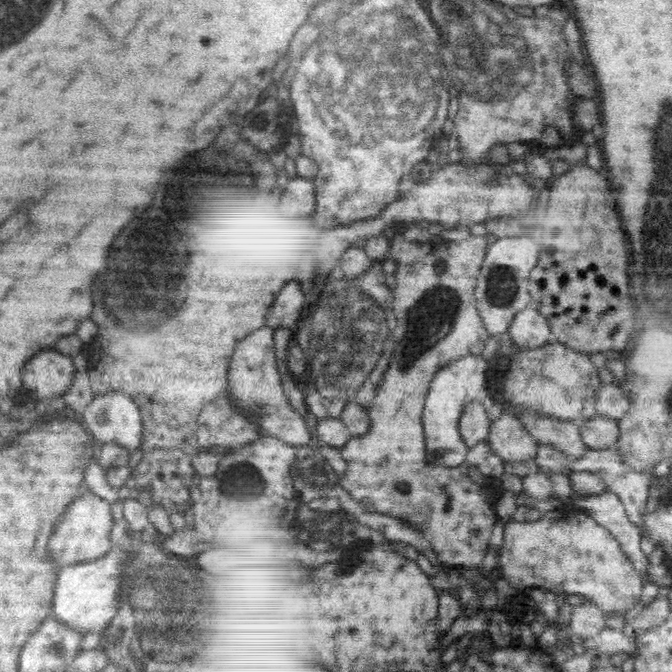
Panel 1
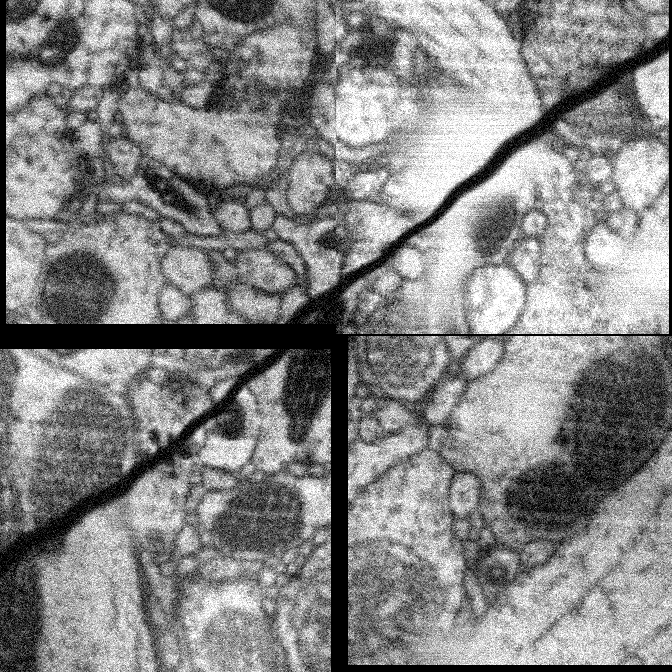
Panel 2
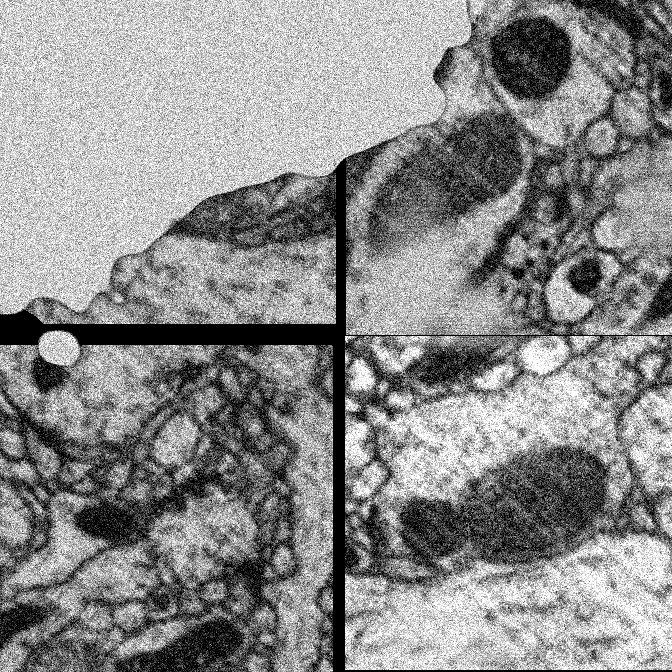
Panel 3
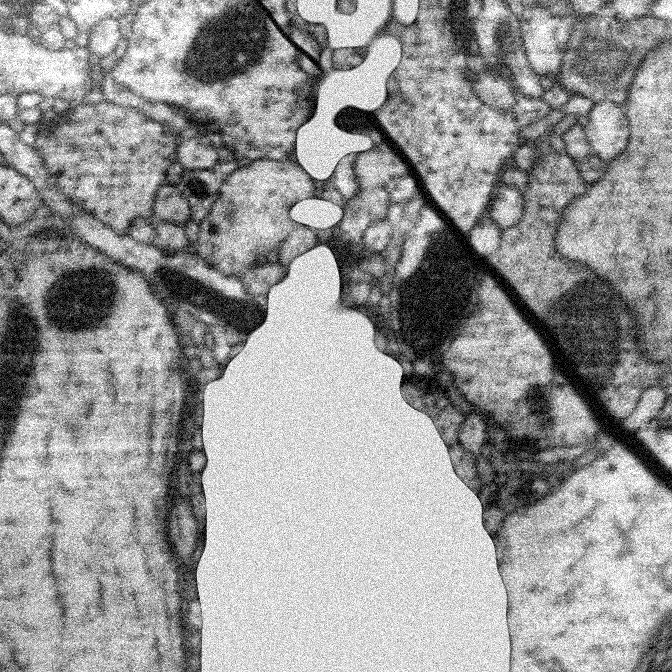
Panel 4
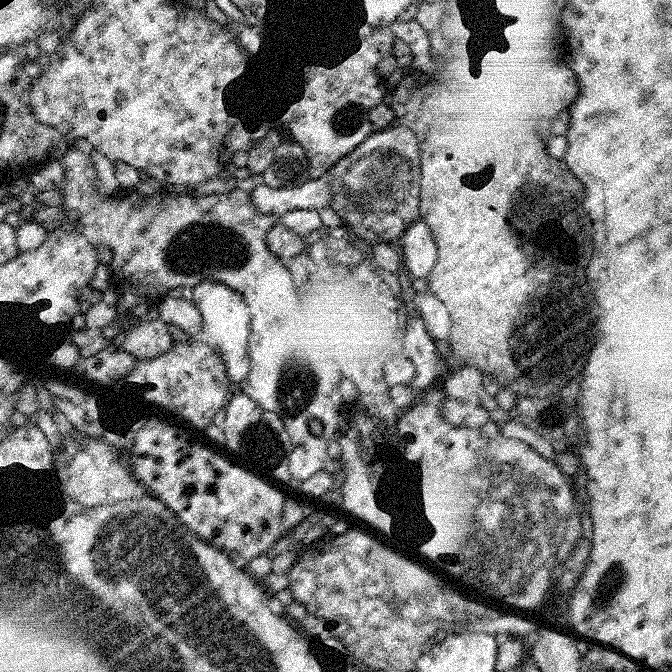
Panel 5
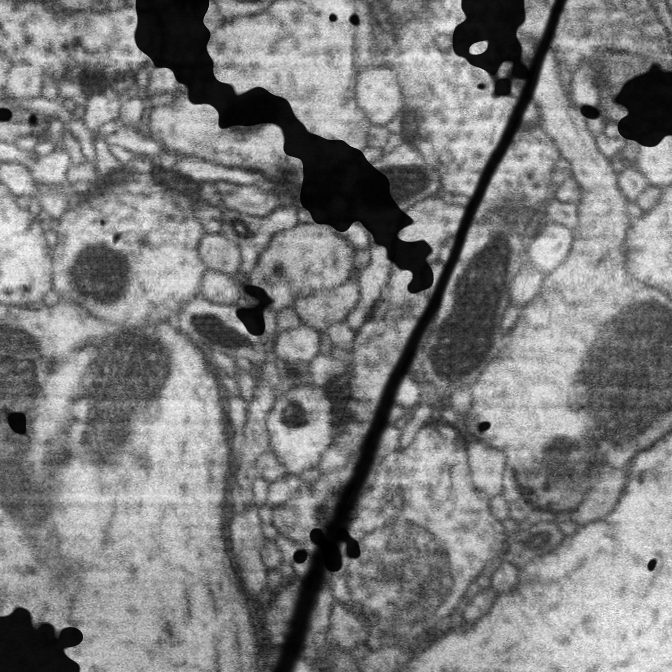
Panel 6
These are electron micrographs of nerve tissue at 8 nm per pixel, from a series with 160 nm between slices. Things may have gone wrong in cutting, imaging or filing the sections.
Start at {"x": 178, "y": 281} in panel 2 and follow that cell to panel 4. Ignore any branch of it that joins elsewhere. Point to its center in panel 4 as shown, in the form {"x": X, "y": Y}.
{"x": 170, "y": 205}

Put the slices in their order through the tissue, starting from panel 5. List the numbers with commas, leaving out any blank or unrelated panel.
5, 1, 2, 3, 6, 4

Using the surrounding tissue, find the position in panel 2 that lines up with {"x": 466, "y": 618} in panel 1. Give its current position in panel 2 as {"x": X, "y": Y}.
{"x": 300, "y": 87}

